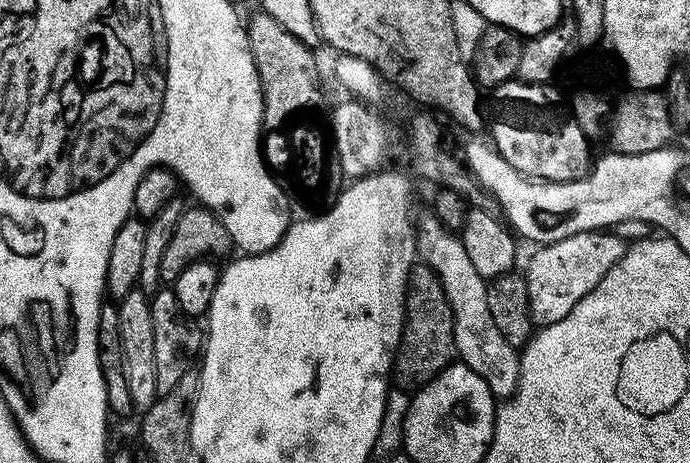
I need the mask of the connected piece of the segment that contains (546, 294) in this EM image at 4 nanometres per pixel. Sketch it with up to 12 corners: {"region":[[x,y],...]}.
{"region":[[608,230],[539,245],[533,325],[562,322],[624,256]]}

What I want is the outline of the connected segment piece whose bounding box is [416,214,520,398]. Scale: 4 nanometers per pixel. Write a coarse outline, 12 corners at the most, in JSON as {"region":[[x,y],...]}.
{"region":[[435,214],[416,250],[450,302],[456,356],[493,396],[515,394],[520,352],[490,315],[489,281]]}

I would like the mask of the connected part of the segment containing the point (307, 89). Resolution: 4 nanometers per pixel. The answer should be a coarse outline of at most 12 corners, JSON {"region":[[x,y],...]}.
{"region":[[270,14],[246,27],[264,128],[326,100],[315,51]]}

